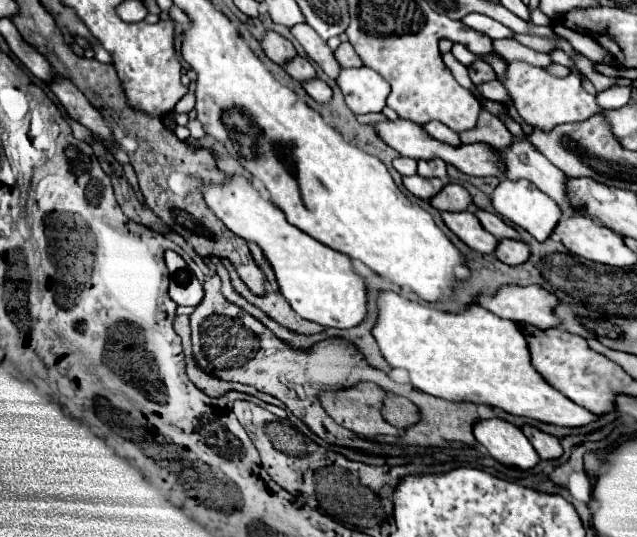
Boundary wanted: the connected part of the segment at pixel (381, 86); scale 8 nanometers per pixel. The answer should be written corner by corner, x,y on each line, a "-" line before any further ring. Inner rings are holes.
370,67
342,69
338,87
354,113
380,113
390,95
390,85

